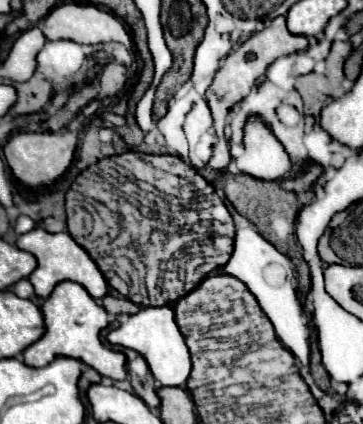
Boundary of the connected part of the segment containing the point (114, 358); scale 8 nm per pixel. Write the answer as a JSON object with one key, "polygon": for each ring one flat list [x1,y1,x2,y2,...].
{"polygon":[[62,281,56,285,52,295,42,305,42,315,46,321,46,333,42,339,32,343,22,353,22,361,30,367,44,367,54,357,72,357,78,359,92,369,96,369,102,377,124,381,128,377,126,373,126,357,120,351,112,351,102,345,100,331,108,327,108,313,104,307,96,305,96,301,88,295,88,291,72,281]]}

